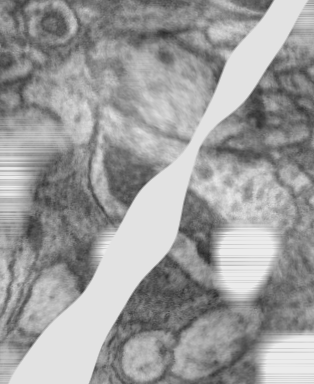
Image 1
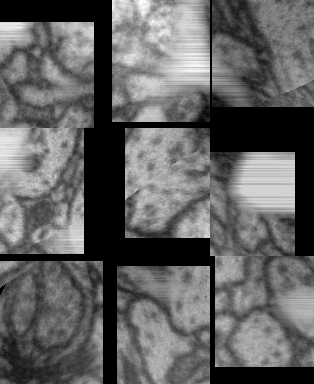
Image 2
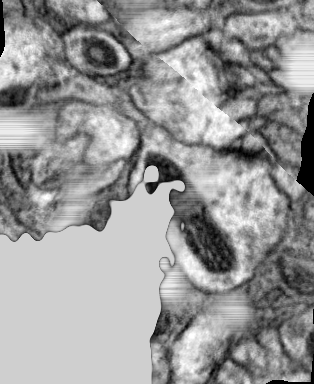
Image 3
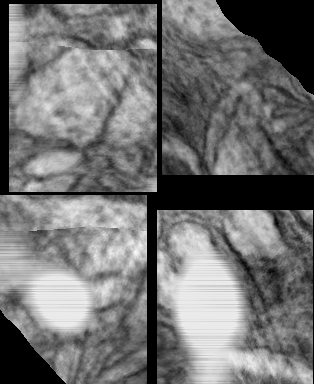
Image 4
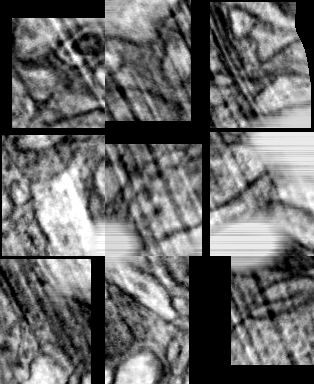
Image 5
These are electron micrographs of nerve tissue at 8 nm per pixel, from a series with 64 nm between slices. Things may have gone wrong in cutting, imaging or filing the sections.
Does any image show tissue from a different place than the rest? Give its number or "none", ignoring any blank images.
2

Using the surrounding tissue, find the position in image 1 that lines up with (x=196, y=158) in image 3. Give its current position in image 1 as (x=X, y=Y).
(x=169, y=152)

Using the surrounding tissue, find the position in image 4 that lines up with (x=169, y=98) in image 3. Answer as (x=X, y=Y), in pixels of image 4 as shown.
(x=111, y=76)

